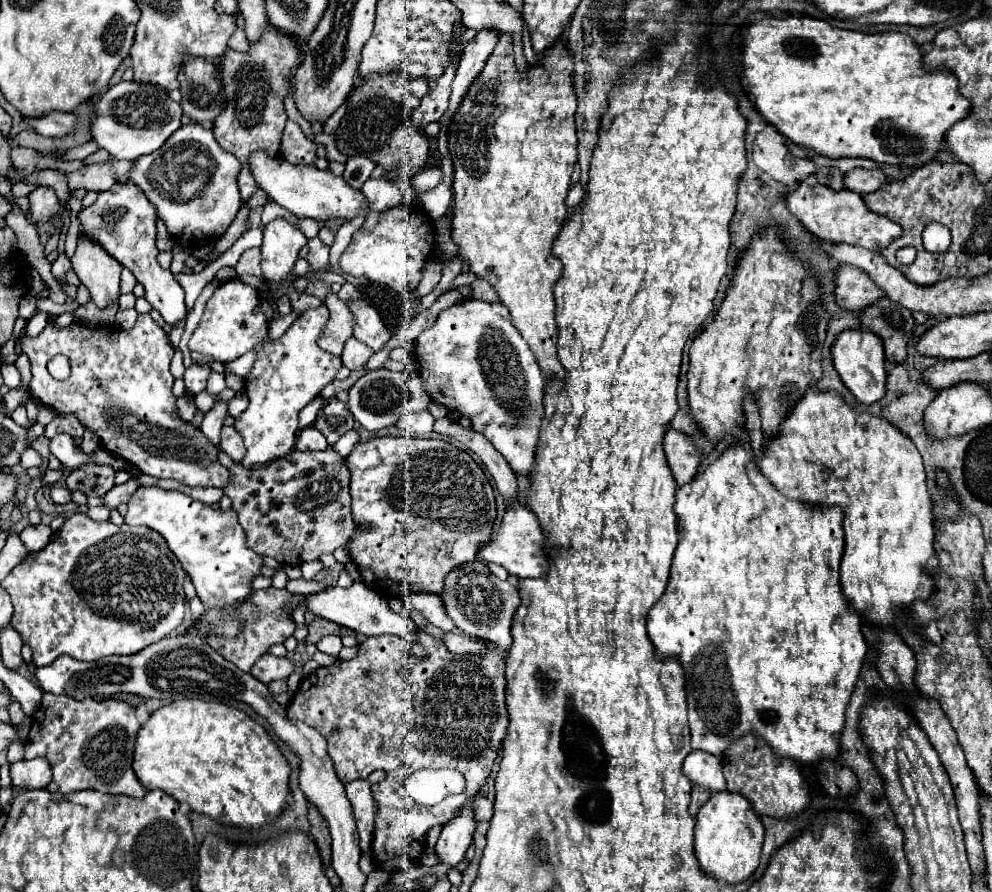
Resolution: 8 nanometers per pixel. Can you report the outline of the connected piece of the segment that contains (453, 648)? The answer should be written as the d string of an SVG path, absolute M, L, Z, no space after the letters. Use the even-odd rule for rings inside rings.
M447 633L443 637L443 643L445 647L451 651L451 653L475 653L475 651L483 651L483 641L471 641L469 637L463 637L463 635L457 635L457 633Z

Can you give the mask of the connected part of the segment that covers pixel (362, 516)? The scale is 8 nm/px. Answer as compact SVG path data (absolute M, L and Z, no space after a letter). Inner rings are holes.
M373 437L357 443L345 459L351 473L355 533L345 549L365 581L389 581L409 593L443 593L443 581L451 569L475 561L479 545L491 541L495 523L495 495L489 479L471 455L441 439Z

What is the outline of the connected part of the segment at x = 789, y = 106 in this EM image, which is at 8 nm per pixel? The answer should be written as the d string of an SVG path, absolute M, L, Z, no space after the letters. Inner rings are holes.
M785 15L785 17L765 17L757 23L751 23L745 27L743 41L741 41L741 65L743 65L743 77L749 81L749 95L755 97L757 111L761 117L773 125L785 139L789 139L795 145L813 149L819 155L841 159L841 157L867 157L877 163L889 163L889 165L923 165L929 163L935 153L941 149L945 131L951 129L953 123L961 121L969 113L969 101L959 93L957 89L957 77L949 71L925 71L921 67L921 53L913 39L905 33L861 33L861 31L847 31L831 27L823 19L813 17L801 17L801 15Z

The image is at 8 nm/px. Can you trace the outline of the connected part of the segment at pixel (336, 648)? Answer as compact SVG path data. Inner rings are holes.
M323 637L319 643L317 643L317 649L327 653L327 655L333 655L333 657L339 657L341 649L343 649L343 643L339 637Z

